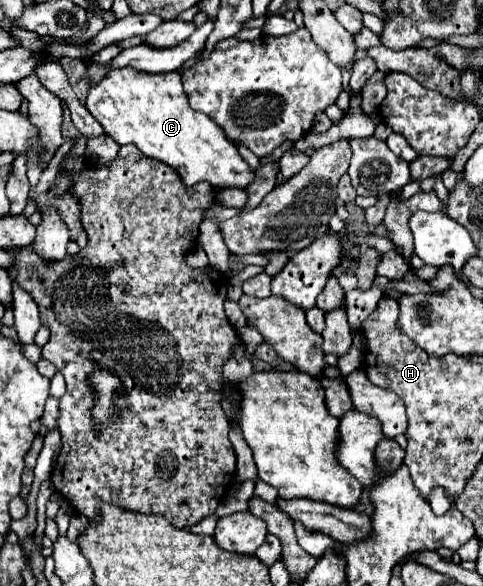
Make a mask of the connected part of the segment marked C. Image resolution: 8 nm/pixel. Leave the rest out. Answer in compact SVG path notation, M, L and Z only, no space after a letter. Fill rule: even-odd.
M119 67L111 69L89 89L85 107L119 145L133 143L145 157L167 163L181 175L185 185L209 181L221 187L247 187L255 173L249 171L237 147L225 141L221 129L217 129L209 117L189 109L183 93L177 71L153 75L133 67Z

